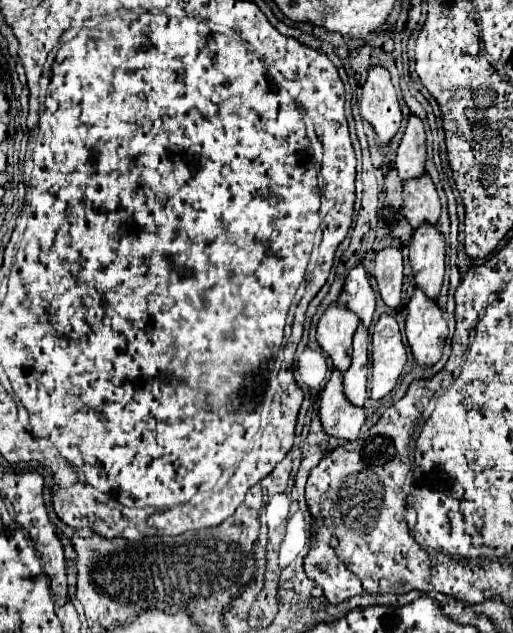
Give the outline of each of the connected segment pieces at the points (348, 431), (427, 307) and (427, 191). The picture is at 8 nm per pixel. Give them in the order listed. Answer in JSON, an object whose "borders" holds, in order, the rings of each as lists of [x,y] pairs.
{"borders":[[[[338,368],[332,370],[332,376],[322,392],[320,402],[320,420],[324,430],[330,436],[338,436],[344,440],[354,440],[360,434],[360,428],[366,420],[366,410],[362,406],[352,404],[344,390],[344,376]]],[[[416,288],[408,302],[406,338],[420,366],[432,366],[442,358],[442,348],[448,336],[448,322],[438,302],[428,298],[422,288]]],[[[428,174],[410,178],[404,182],[404,214],[412,228],[420,226],[424,220],[436,224],[440,218],[440,198],[436,186]]]]}

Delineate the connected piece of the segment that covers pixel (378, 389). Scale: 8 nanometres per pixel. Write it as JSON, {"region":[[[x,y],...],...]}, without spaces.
{"region":[[[382,314],[372,330],[372,398],[384,398],[398,382],[406,364],[400,326],[394,316]]]}

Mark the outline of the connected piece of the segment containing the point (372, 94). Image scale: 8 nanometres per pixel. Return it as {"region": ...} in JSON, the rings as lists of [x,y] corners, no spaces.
{"region":[[[374,66],[366,78],[360,98],[360,114],[368,120],[380,140],[388,144],[402,124],[396,88],[384,66]]]}

